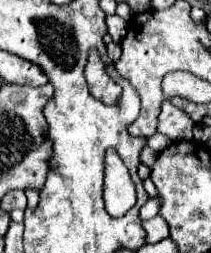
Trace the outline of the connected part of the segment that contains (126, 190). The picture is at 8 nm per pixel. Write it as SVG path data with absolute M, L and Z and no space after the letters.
M113 150L105 158L105 210L111 216L123 216L135 204L135 186L129 178L129 172L119 156Z

